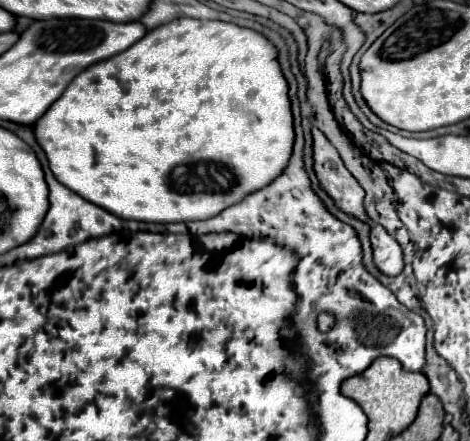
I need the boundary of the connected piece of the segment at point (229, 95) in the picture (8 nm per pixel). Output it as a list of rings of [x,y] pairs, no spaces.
[[[175,19],[171,23],[159,25],[145,33],[131,49],[109,57],[107,61],[99,61],[99,65],[91,65],[87,73],[79,73],[75,81],[67,87],[67,93],[47,109],[41,121],[35,123],[33,133],[37,143],[43,147],[49,169],[55,173],[55,179],[67,185],[79,197],[115,213],[121,219],[135,219],[135,221],[151,221],[151,223],[177,223],[177,221],[197,221],[209,219],[221,213],[223,209],[239,203],[249,193],[269,185],[287,165],[291,151],[293,151],[293,115],[289,105],[289,87],[277,63],[275,47],[257,31],[237,27],[233,23],[223,21],[199,21],[199,19]]]

